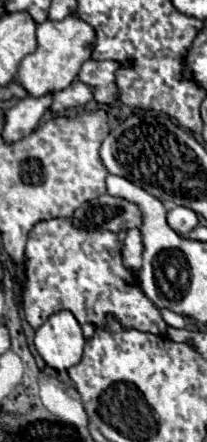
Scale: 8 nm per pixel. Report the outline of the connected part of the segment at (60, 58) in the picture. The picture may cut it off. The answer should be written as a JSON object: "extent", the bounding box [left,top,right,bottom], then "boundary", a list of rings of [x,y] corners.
{"extent":[16,16,94,96],"boundary":[[[68,16],[60,22],[46,20],[38,24],[36,38],[38,38],[38,48],[34,54],[26,56],[20,62],[16,80],[30,96],[56,94],[68,88],[78,78],[82,64],[92,58],[90,48],[94,48],[94,28],[90,28],[90,24],[86,24],[84,20],[78,20],[76,16]]]}

